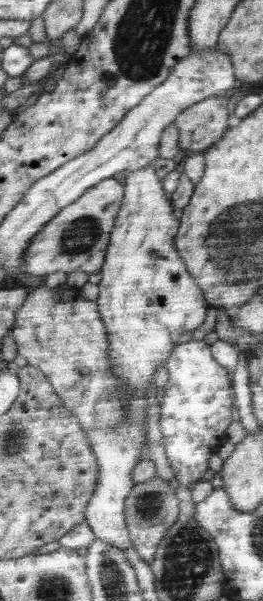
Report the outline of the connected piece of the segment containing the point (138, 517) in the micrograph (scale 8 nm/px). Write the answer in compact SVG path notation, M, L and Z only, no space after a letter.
M140 461L133 470L135 488L131 490L126 500L126 523L129 537L135 544L136 552L142 555L144 562L155 560L160 542L166 536L168 529L178 520L178 499L174 488L170 488L168 480L157 476L154 461Z

